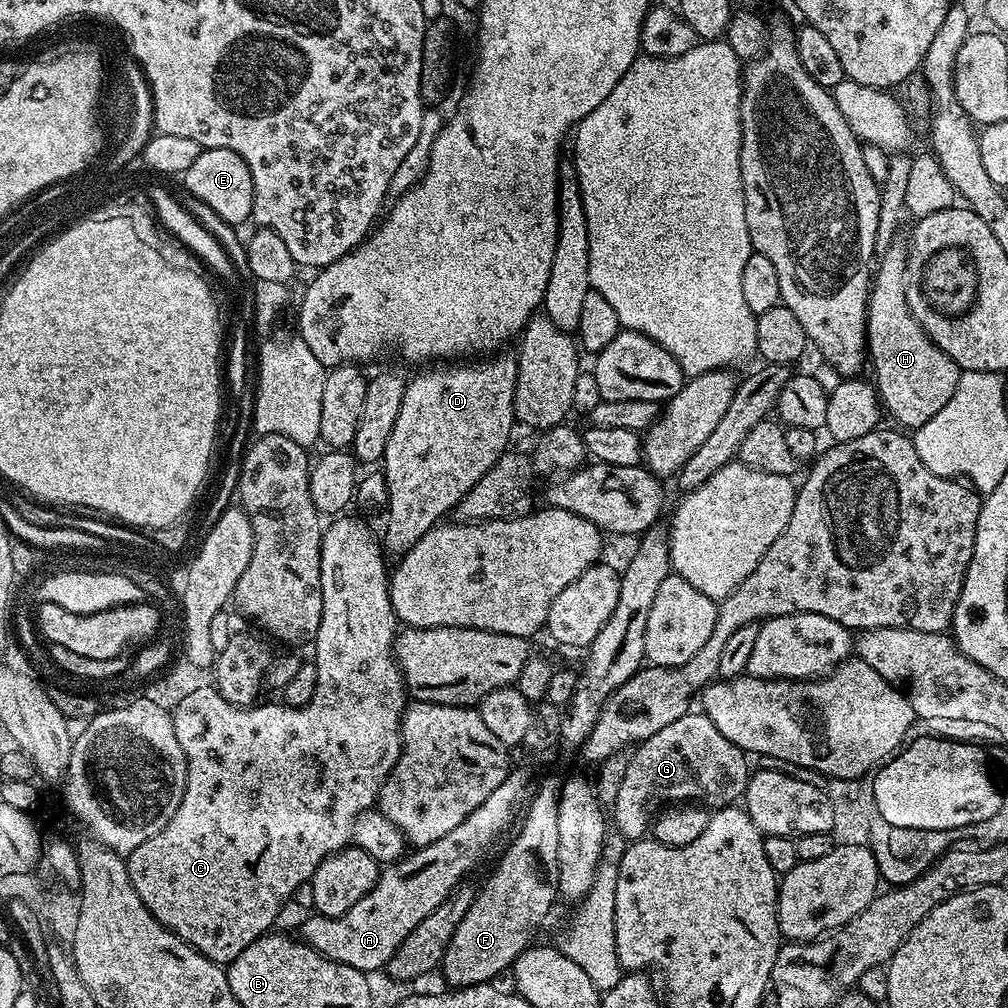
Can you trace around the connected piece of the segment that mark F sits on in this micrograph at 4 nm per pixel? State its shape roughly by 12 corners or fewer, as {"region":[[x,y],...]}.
{"region":[[548,776],[442,961],[449,989],[507,973],[558,900]]}

